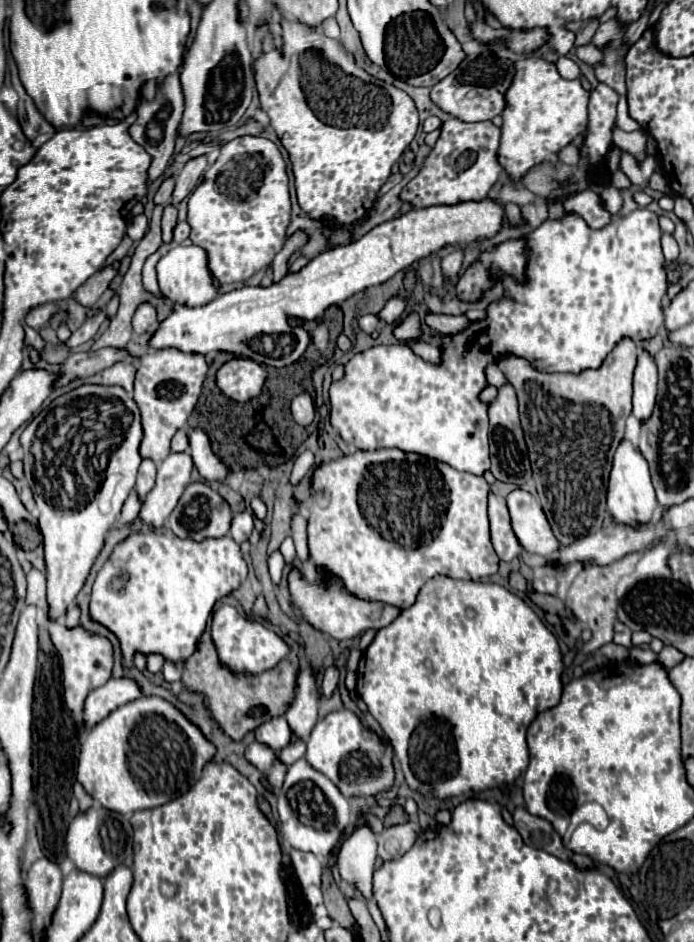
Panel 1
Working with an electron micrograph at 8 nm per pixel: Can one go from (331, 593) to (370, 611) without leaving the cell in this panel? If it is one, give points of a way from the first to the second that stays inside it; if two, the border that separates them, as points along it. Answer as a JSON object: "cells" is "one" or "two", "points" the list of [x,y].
{"cells":"one","points":[[350,601]]}

